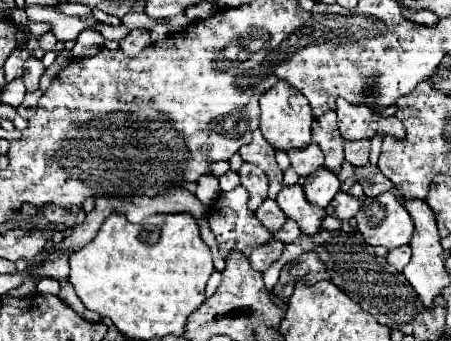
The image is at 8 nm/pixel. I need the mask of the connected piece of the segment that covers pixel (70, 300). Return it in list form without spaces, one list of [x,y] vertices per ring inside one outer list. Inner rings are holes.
[[[62,281],[62,285],[60,285],[60,299],[62,299],[68,307],[72,307],[80,317],[84,317],[86,321],[92,321],[92,323],[94,323],[94,321],[100,321],[100,315],[96,315],[96,313],[84,309],[84,305],[82,305],[82,301],[78,299],[78,295],[74,293],[70,281]]]

